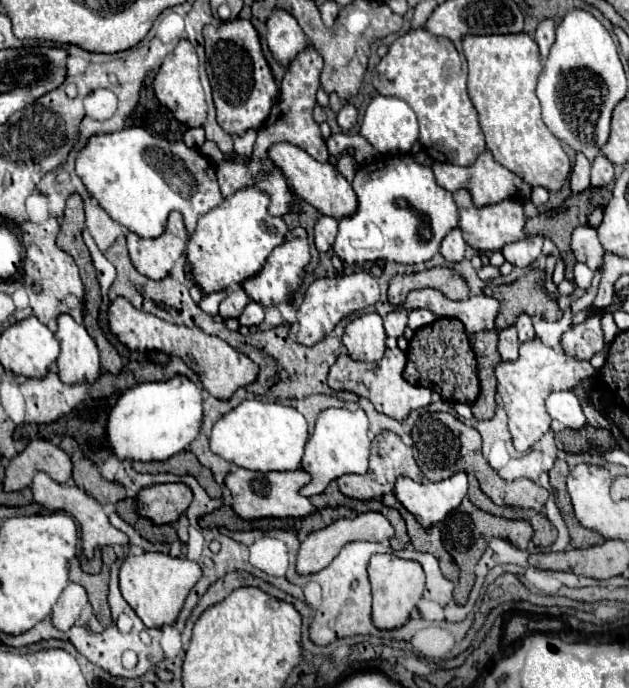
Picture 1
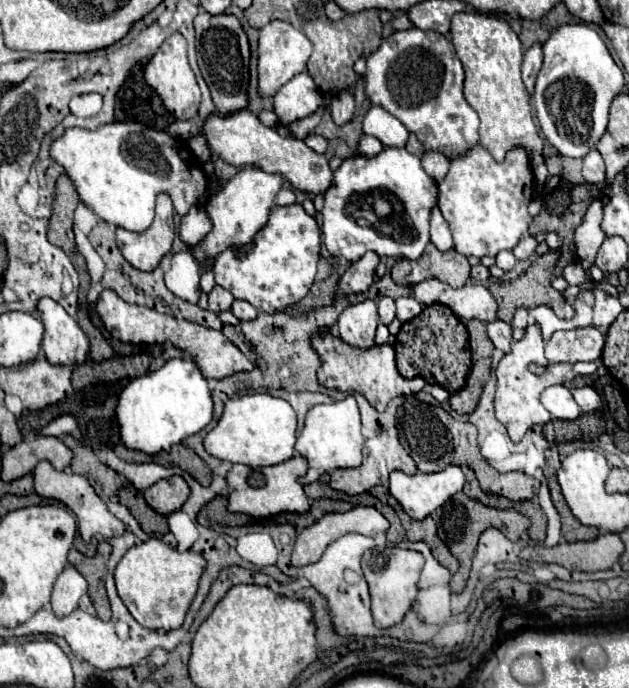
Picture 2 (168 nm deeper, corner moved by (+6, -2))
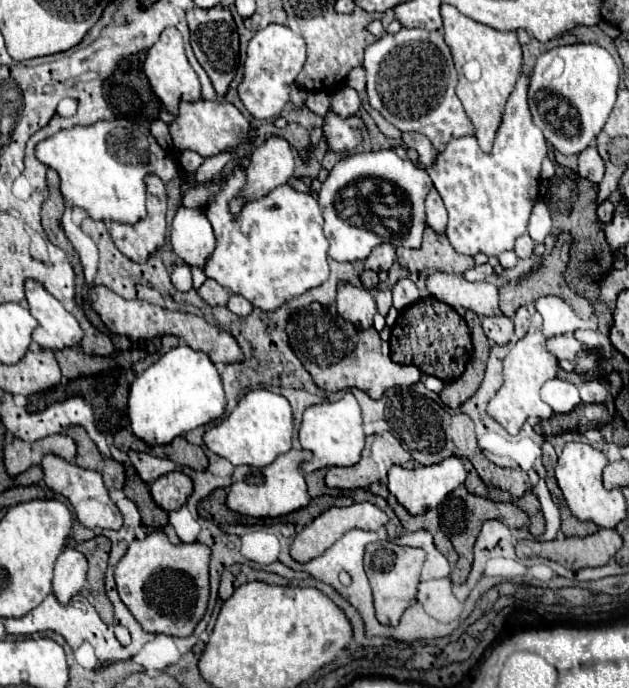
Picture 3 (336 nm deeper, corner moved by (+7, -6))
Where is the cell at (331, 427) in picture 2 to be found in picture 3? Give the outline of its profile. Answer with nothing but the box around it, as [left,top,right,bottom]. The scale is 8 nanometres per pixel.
[299,393,365,473]

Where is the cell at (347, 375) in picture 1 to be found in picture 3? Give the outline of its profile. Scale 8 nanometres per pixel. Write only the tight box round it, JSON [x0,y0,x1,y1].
[287,303,421,399]

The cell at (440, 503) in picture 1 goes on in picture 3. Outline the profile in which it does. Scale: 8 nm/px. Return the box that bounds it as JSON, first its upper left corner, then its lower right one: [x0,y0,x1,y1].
[389,457,467,515]

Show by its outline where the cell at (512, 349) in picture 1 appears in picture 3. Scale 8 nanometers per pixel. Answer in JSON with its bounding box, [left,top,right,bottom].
[483,315,513,345]

